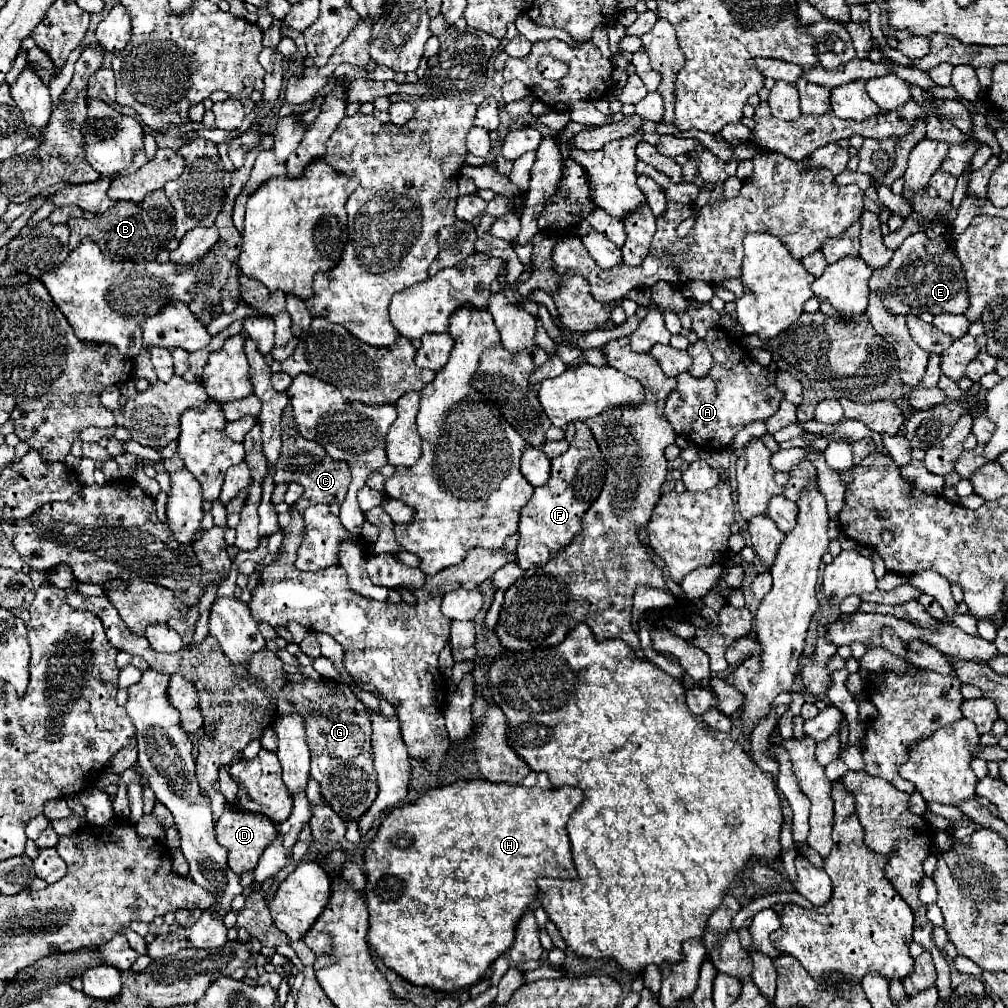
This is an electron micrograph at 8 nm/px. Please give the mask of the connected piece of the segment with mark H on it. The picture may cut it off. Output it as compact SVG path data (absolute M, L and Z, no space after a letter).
M468 779L468 781L456 781L446 787L432 789L424 797L420 797L416 803L396 807L388 813L388 817L382 821L376 837L366 847L364 855L364 867L366 867L366 903L370 913L370 929L368 929L368 945L378 953L378 957L384 961L386 967L396 971L400 977L414 985L430 987L436 991L458 991L470 985L476 985L480 977L490 969L490 965L504 955L510 945L514 943L514 933L524 917L524 913L530 909L536 909L536 899L540 899L540 887L536 885L538 877L560 877L560 879L576 879L576 869L570 853L570 839L566 831L566 823L570 815L578 809L578 805L584 801L584 793L578 787L560 787L560 789L540 789L540 787L524 787L524 785L510 785L510 783L490 783L486 779Z

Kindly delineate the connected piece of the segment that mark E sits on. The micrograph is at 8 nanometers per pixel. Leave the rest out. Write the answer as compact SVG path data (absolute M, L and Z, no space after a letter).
M914 233L904 239L904 243L894 251L894 257L884 269L876 269L870 277L870 293L880 295L884 305L892 309L892 313L902 315L922 315L922 313L964 313L968 307L968 297L964 293L966 281L964 273L960 269L960 263L956 261L956 255L952 253L952 247L938 257L932 257L926 253L926 241L924 233Z

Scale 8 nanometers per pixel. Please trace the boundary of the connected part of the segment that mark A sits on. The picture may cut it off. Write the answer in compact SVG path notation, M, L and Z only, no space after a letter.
M720 327L708 329L704 341L714 357L710 373L702 379L680 373L676 377L676 391L666 399L664 415L678 435L690 437L690 441L694 441L704 451L716 453L730 447L736 433L742 431L748 423L758 419L766 421L772 413L776 413L778 403L784 399L784 395L774 385L776 375L758 365L748 355L748 351L738 341L724 335Z

